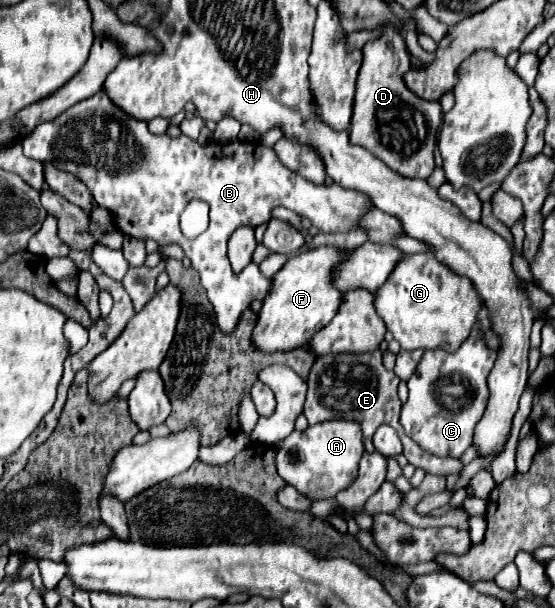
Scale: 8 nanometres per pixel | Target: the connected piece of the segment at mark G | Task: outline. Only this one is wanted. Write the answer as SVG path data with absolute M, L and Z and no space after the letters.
M428 253L404 255L390 279L376 291L376 311L404 351L456 351L478 321L482 299L468 277L460 277Z

